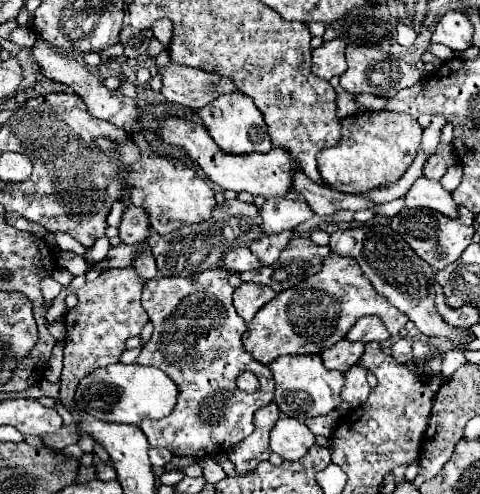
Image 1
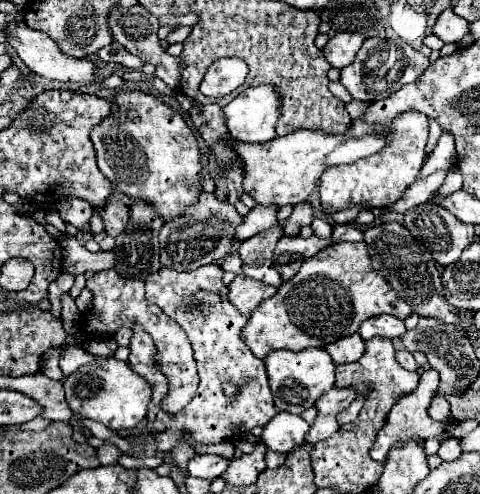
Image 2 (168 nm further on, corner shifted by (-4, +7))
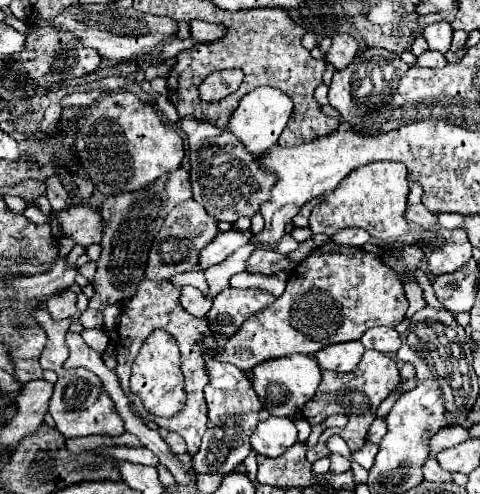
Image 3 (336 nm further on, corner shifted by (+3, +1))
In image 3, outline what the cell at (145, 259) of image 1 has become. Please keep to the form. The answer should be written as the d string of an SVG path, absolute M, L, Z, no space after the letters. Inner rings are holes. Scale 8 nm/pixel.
M179 167L171 175L165 175L163 179L157 179L153 189L141 189L125 195L107 197L107 201L101 207L101 215L107 221L107 227L101 241L103 251L97 259L97 273L93 279L95 295L89 299L91 309L103 311L107 305L113 305L121 299L129 299L137 291L137 283L145 279L149 247L155 235L159 233L165 217L175 205L191 197L193 191L189 183L189 173L183 167Z

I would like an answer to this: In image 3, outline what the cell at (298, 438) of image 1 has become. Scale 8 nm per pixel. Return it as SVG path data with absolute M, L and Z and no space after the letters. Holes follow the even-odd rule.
M269 417L257 425L251 445L259 455L279 457L297 443L297 427L289 417Z

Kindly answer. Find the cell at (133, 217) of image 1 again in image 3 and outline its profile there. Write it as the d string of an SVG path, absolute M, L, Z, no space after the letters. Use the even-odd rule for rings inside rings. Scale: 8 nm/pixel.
M77 205L61 211L59 215L59 225L65 237L71 237L79 245L93 245L101 243L101 235L105 229L105 219L101 219L99 211L87 207L87 205Z

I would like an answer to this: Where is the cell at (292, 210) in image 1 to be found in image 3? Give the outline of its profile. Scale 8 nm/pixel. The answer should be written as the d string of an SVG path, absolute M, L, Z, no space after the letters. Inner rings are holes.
M229 229L229 231L223 231L219 233L213 243L209 243L209 247L205 247L201 251L201 259L199 259L199 265L201 269L207 269L209 265L217 265L221 263L225 257L229 257L235 249L243 247L245 243L249 243L249 239L253 237L251 229L247 231L237 231L237 229Z

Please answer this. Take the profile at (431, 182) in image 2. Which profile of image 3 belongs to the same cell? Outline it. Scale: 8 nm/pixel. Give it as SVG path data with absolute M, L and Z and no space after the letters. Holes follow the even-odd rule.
M415 203L415 205L407 205L407 209L405 209L405 219L409 221L409 223L415 223L415 225L421 225L421 227L425 227L425 229L433 229L433 227L437 227L437 219L435 219L435 215L423 205L423 203Z

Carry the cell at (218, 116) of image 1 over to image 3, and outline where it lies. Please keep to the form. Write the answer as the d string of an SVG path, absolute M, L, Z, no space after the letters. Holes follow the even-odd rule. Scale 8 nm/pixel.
M257 87L255 91L247 93L241 99L241 103L233 111L227 127L233 135L237 135L237 139L245 145L245 149L249 153L261 155L267 149L271 149L273 145L277 145L277 139L289 121L291 109L293 109L293 103L283 91L277 91L275 87Z

